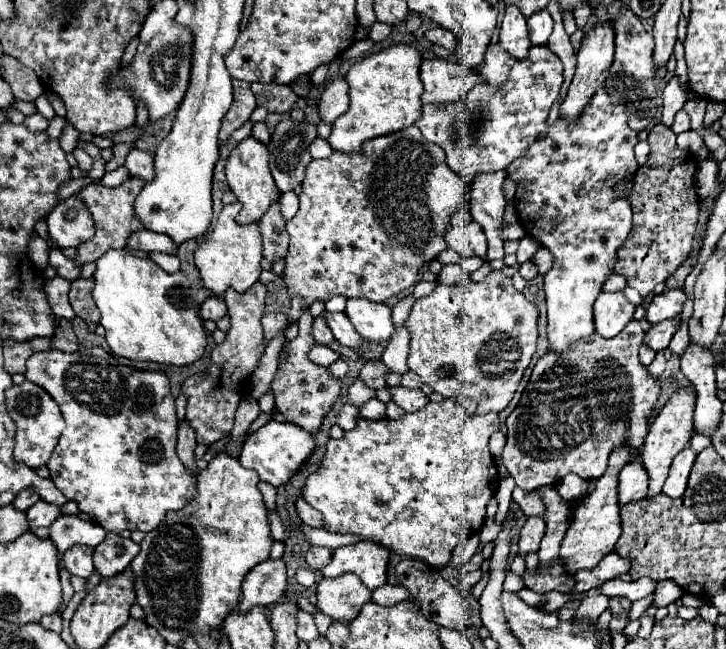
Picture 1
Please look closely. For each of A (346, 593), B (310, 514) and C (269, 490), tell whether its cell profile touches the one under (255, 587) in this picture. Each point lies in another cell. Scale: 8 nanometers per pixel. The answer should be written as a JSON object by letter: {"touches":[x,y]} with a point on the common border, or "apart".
{"A":"apart","B":"apart","C":"apart"}

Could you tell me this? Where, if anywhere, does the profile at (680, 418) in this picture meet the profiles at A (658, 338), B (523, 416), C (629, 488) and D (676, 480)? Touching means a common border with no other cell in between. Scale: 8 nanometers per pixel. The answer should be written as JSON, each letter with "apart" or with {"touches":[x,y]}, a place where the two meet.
{"A":"apart","B":{"touches":[646,436]},"C":{"touches":[646,475]},"D":{"touches":[669,467]}}

